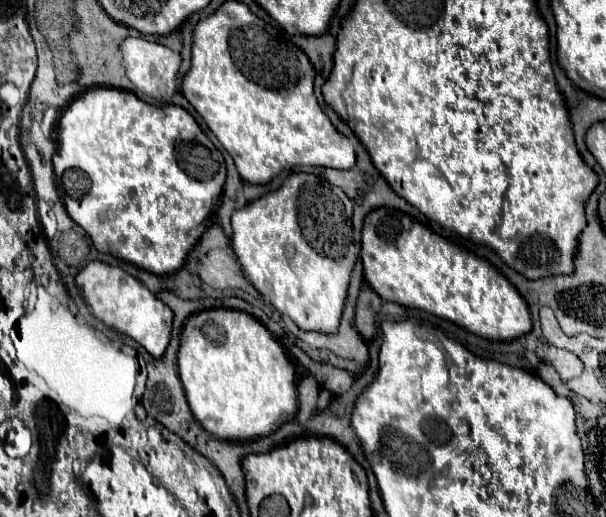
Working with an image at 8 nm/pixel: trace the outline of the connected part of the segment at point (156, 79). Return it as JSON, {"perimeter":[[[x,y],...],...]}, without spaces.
{"perimeter":[[[127,37],[119,43],[119,53],[123,57],[125,63],[125,73],[127,79],[137,85],[145,95],[161,101],[161,103],[169,103],[173,93],[177,91],[177,69],[181,63],[179,53],[171,51],[169,47],[161,45],[161,43],[153,43],[147,41],[143,37]]]}

